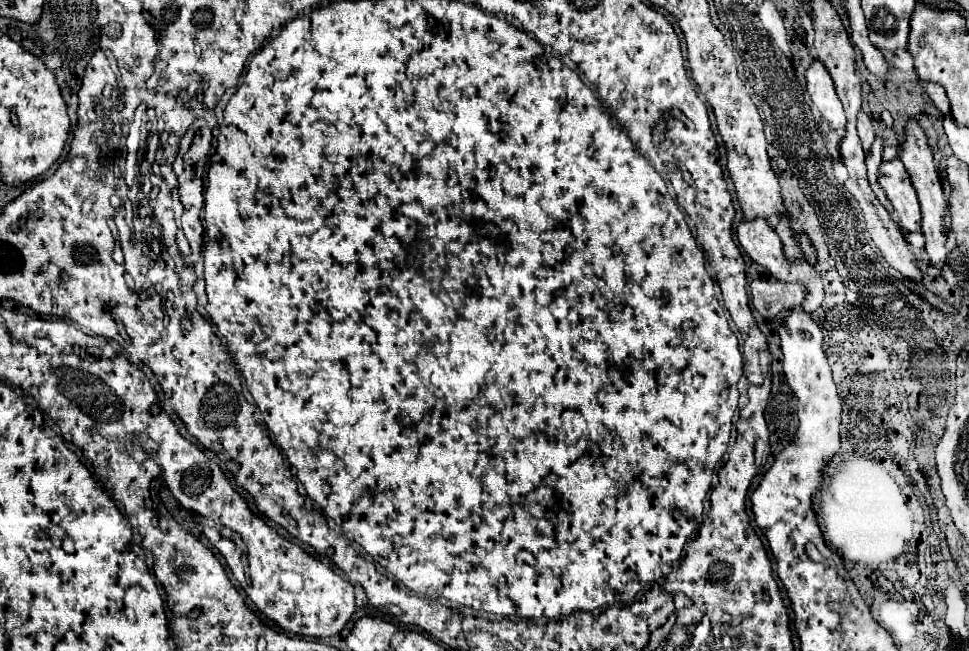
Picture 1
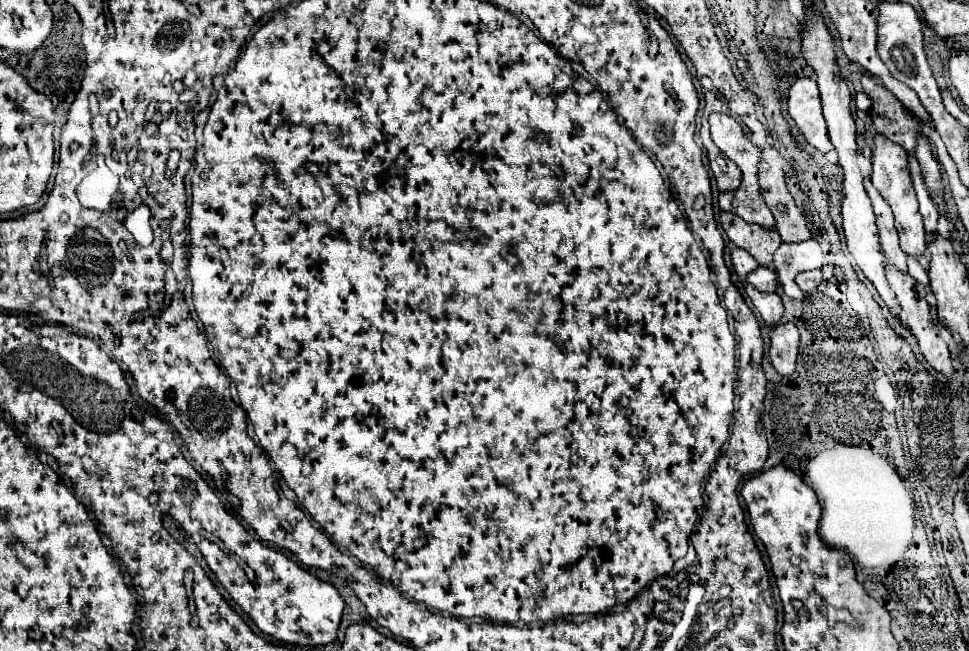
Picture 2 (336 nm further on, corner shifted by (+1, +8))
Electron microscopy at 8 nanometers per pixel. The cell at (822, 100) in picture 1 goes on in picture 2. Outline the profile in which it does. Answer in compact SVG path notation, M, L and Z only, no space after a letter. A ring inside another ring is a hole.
M799 78L789 88L787 112L793 118L793 122L797 124L799 132L805 136L805 140L813 148L817 148L819 152L833 150L833 144L829 142L829 136L825 132L819 88L813 78Z

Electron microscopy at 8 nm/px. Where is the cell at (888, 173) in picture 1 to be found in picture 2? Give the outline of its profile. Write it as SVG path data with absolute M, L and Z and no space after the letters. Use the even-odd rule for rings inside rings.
M881 134L873 136L873 158L871 158L872 172L871 182L883 196L883 200L891 206L893 214L895 214L895 226L899 232L899 242L905 254L909 256L921 256L927 248L927 240L925 240L925 228L923 228L923 220L919 214L919 204L917 204L917 196L913 192L913 182L909 176L909 164L907 164L907 150L901 148L899 144L893 144L891 140L887 140Z

